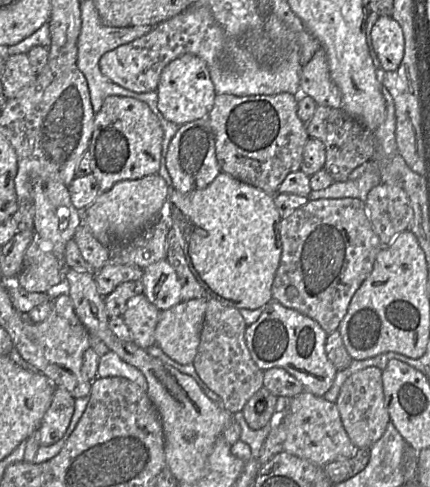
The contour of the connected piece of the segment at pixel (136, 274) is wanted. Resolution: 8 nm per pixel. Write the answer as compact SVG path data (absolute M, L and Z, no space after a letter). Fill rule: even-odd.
M112 257L94 275L100 294L105 297L110 294L119 284L127 281L140 282L144 269L136 265L121 264Z

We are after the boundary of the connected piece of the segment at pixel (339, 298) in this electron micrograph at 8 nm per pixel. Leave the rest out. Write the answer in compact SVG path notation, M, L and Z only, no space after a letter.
M357 198L308 201L282 217L280 238L282 252L272 283L272 300L315 320L327 335L338 330L353 295L371 273L376 256L384 247L373 230L364 202Z

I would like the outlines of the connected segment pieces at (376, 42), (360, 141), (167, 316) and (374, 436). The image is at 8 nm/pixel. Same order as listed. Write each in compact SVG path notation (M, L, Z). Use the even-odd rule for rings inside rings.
M380 16L370 31L371 47L380 67L394 71L400 65L405 49L405 39L401 26L391 16Z
M317 106L311 119L306 123L310 138L323 142L326 151L324 169L334 182L348 180L349 174L358 166L370 161L376 150L374 131L371 131L341 108Z
M193 298L160 311L154 332L156 345L172 360L191 365L198 352L207 309L205 298Z
M368 367L349 376L342 385L335 403L351 442L359 449L371 448L382 437L390 422L380 368Z

